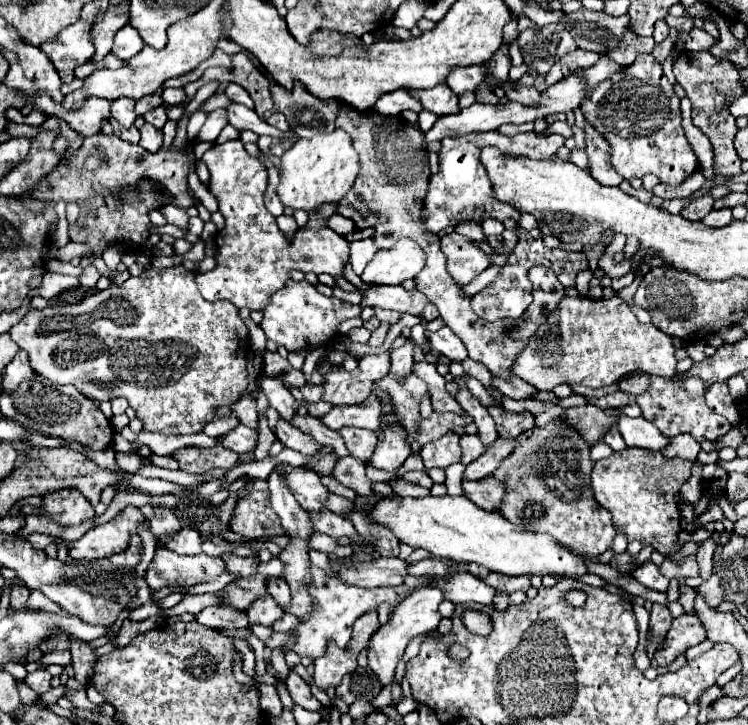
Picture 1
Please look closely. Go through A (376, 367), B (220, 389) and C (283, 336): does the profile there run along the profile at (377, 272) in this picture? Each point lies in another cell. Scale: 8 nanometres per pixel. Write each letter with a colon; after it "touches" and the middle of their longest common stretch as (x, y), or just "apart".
A: apart
B: apart
C: apart

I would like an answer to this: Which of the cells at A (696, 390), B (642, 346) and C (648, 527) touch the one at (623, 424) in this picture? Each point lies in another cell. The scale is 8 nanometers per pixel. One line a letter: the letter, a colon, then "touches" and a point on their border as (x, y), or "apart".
A: touches (655, 426)
B: apart
C: touches (644, 449)

